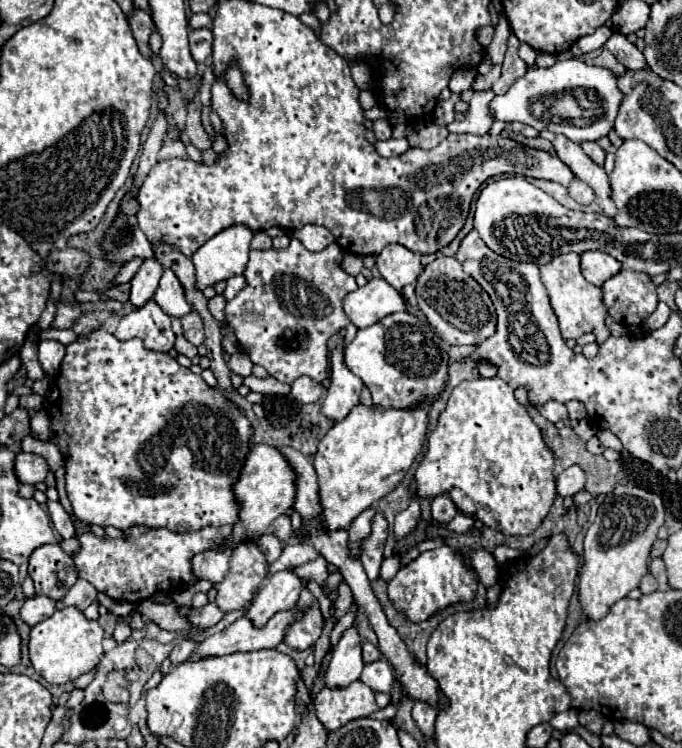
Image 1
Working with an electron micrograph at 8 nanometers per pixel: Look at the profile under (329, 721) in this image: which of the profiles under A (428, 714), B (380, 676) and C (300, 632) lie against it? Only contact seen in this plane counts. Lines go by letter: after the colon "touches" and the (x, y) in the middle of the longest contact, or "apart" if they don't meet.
A: apart
B: touches (367, 685)
C: apart

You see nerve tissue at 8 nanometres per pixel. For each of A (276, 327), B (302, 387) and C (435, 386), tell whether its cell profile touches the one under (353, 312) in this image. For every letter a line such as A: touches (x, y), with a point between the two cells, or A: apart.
A: touches (342, 305)
B: apart
C: touches (381, 319)

